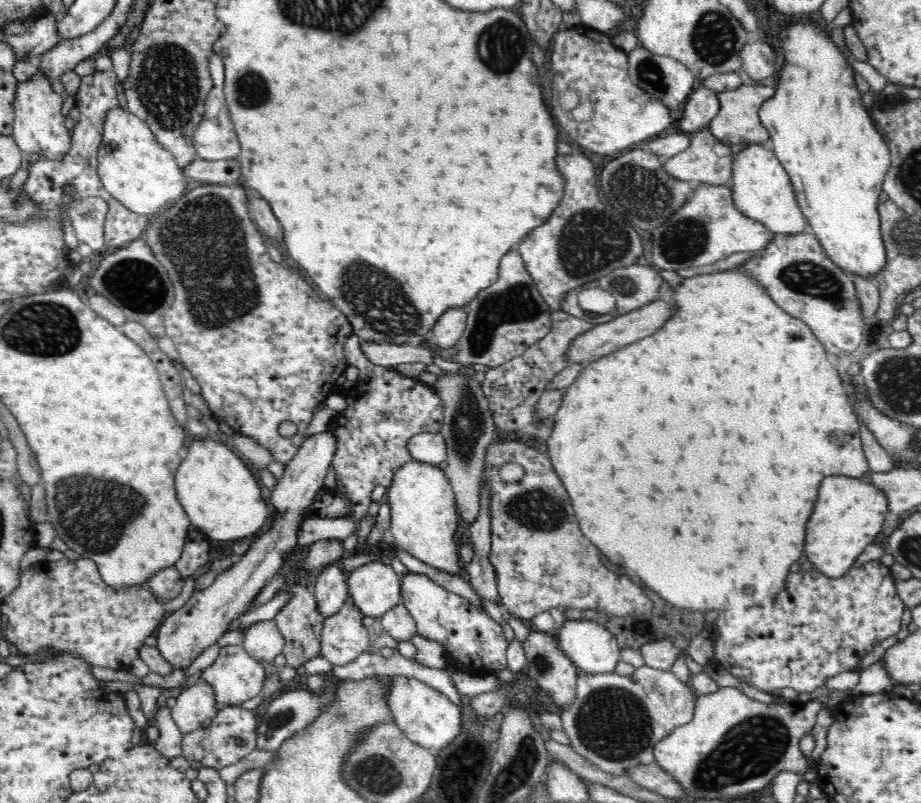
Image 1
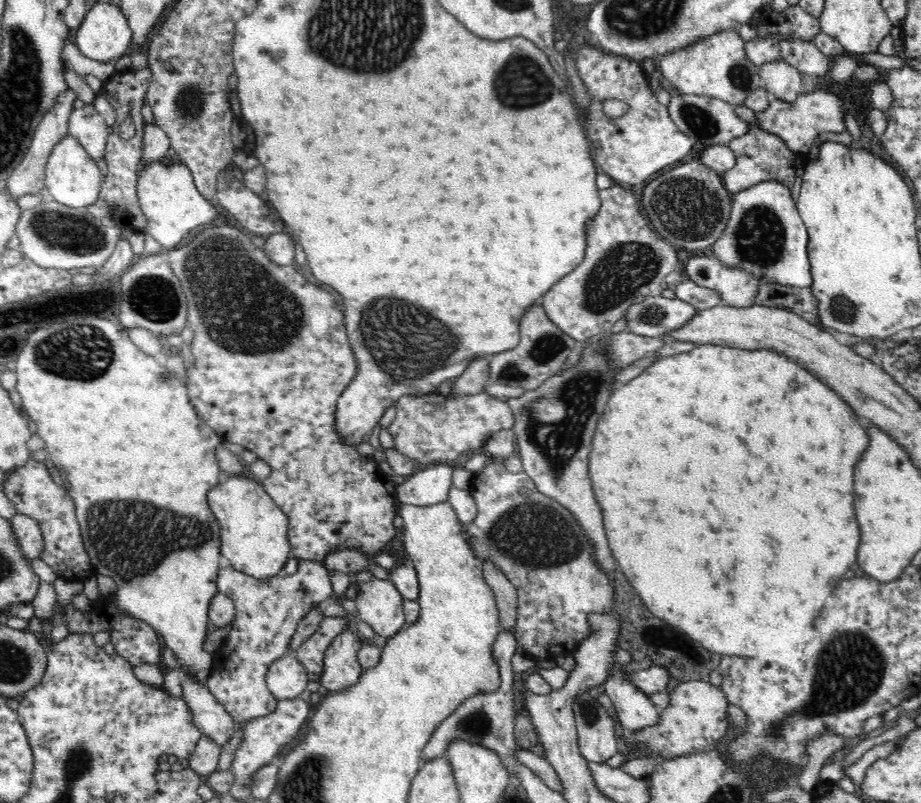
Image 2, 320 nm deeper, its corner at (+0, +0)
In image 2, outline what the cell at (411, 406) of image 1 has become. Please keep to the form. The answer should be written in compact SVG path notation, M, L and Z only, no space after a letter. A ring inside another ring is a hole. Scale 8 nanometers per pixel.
M441 393L401 397L395 407L395 420L388 428L395 443L394 448L418 466L436 462L452 463L462 452L480 451L491 438L491 433L513 430L515 424L510 405L486 393L461 398Z

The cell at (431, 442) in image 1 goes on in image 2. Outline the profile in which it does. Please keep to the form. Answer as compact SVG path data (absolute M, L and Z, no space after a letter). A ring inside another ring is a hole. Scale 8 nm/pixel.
M452 463L419 466L396 487L398 501L403 505L430 507L448 501L452 485Z

